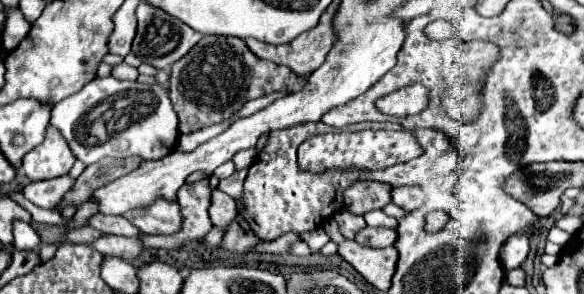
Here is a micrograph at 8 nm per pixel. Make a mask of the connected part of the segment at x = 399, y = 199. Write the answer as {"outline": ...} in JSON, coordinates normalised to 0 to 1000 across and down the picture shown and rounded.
{"outline":[[[711,629],[670,643],[670,684],[700,724],[700,718],[711,718],[724,697],[724,650]]]}

